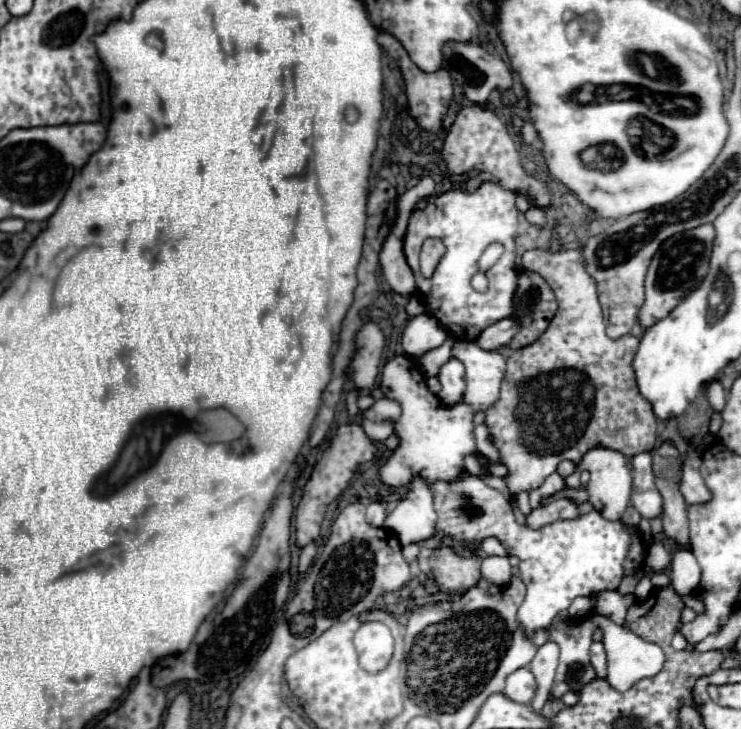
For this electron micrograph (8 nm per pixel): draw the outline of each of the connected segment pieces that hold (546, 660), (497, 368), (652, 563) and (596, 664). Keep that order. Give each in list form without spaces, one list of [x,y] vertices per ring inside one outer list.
[[[547,641],[537,651],[533,661],[529,663],[529,669],[533,671],[533,675],[537,679],[537,695],[531,699],[529,707],[533,707],[533,711],[537,711],[537,713],[541,713],[543,705],[551,697],[551,685],[553,685],[553,679],[555,679],[557,659],[559,659],[559,647],[555,643]]]
[[[457,341],[453,345],[453,357],[467,369],[463,401],[475,411],[489,409],[499,397],[499,387],[505,375],[505,357],[499,351],[485,351],[473,341]]]
[[[653,543],[647,551],[647,557],[645,557],[645,565],[649,567],[649,571],[661,573],[667,569],[669,563],[671,563],[671,553],[661,543]]]
[[[593,642],[590,648],[590,656],[596,675],[605,677],[607,675],[607,656],[602,642]]]

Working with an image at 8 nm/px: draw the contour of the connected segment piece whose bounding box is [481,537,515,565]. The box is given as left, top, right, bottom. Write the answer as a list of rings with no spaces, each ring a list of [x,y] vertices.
[[[485,539],[483,543],[481,543],[481,551],[485,553],[485,555],[505,555],[505,557],[509,557],[511,559],[511,565],[515,565],[515,559],[505,551],[505,547],[501,547],[501,543],[497,541],[497,539]]]

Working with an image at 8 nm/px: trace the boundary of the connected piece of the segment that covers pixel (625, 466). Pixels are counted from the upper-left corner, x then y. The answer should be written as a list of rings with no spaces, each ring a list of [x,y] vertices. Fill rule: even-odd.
[[[595,447],[591,451],[585,453],[585,457],[581,459],[577,471],[569,477],[565,477],[565,483],[567,487],[581,487],[581,471],[589,471],[591,473],[591,479],[587,481],[585,489],[589,493],[589,503],[601,511],[601,515],[605,515],[605,519],[621,519],[625,507],[629,505],[629,495],[631,495],[631,469],[629,469],[629,463],[625,459],[623,453],[619,451],[613,451],[613,449],[603,449],[603,447]]]

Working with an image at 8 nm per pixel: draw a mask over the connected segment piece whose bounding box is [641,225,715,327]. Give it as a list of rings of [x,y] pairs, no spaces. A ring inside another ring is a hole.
[[[701,225],[691,231],[673,235],[661,245],[661,249],[655,253],[651,261],[645,279],[645,305],[641,307],[643,327],[651,327],[661,317],[665,317],[665,313],[669,313],[677,303],[681,303],[687,297],[687,291],[693,291],[703,281],[703,277],[707,275],[713,237],[715,229],[711,225]]]

